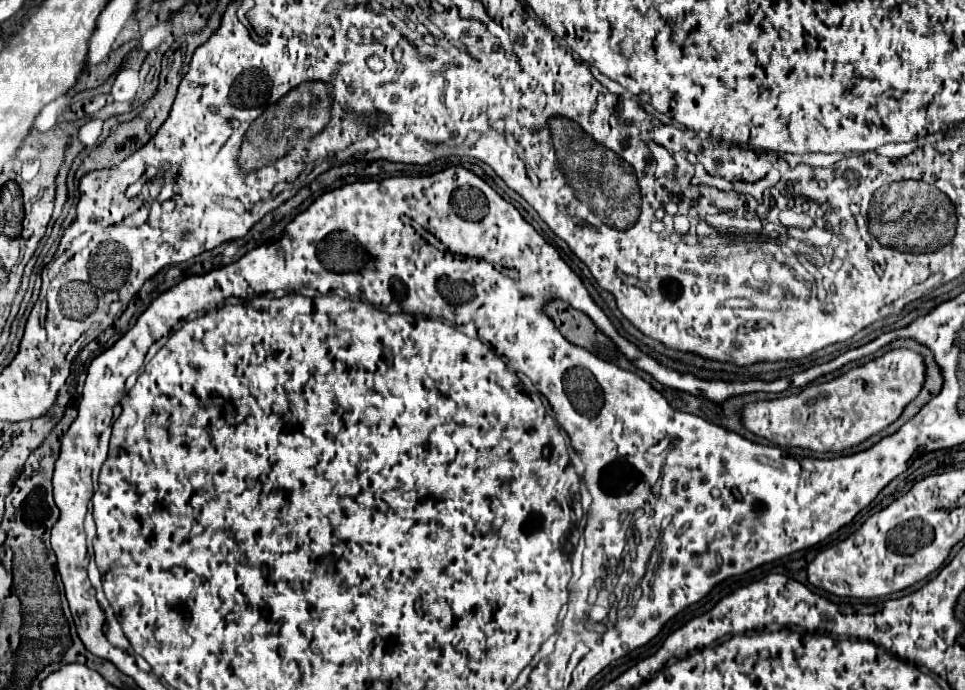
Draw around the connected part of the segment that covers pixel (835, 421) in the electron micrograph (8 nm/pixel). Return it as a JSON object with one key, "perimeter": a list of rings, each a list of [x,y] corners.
{"perimeter":[[[891,349],[885,355],[881,355],[877,359],[871,359],[869,363],[865,363],[861,367],[855,367],[855,369],[847,371],[845,375],[841,375],[833,381],[805,387],[797,395],[777,397],[773,401],[759,401],[759,403],[747,405],[741,413],[741,417],[743,417],[743,425],[749,431],[773,441],[779,447],[789,447],[791,445],[791,447],[811,449],[811,451],[817,451],[817,453],[839,453],[847,447],[859,445],[861,441],[869,439],[877,431],[891,425],[901,415],[905,405],[911,403],[919,395],[923,383],[925,383],[925,361],[923,361],[923,357],[915,351],[911,351],[911,349]]]}

